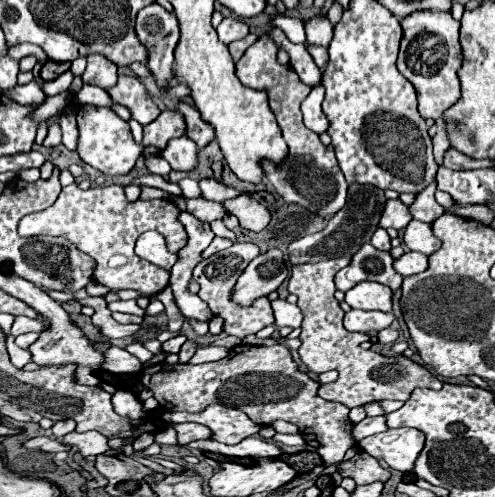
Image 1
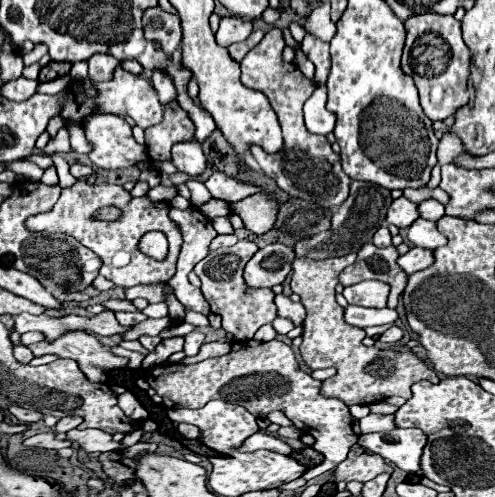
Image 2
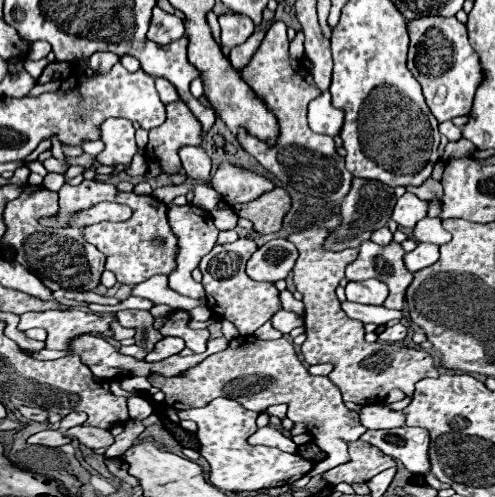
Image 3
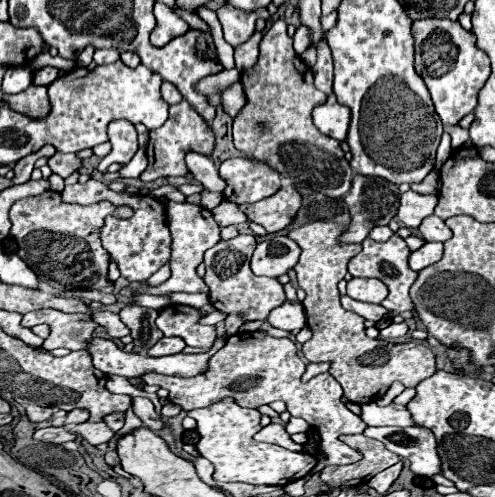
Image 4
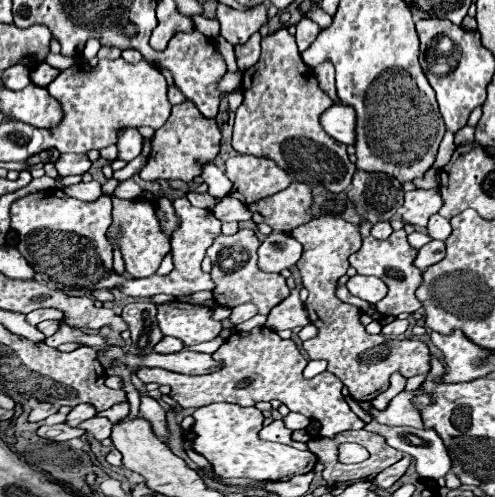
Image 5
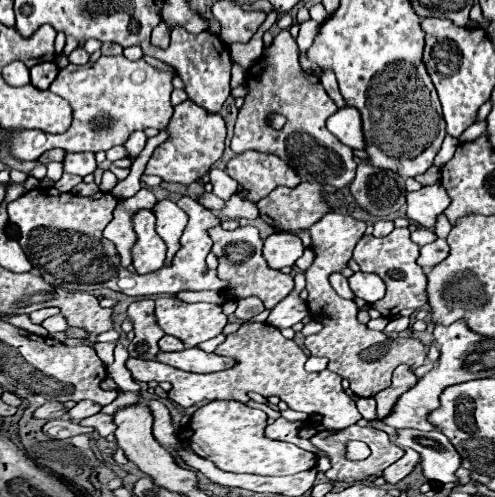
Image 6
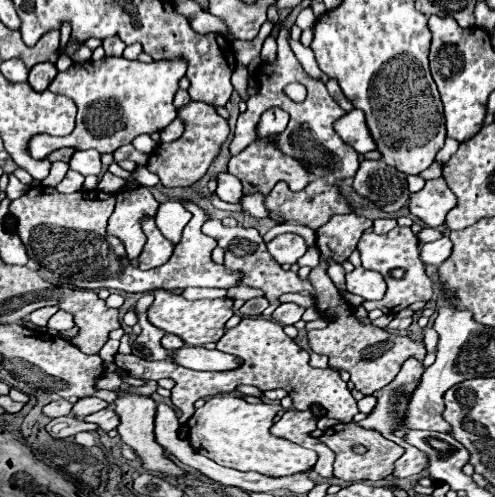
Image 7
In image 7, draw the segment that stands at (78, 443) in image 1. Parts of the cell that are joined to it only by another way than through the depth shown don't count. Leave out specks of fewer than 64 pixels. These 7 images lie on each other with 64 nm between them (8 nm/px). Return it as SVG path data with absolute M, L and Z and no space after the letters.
M110 406L110 408L104 408L104 410L100 410L100 412L94 412L94 414L86 416L84 420L98 424L98 428L102 428L104 432L114 430L114 428L118 426L118 422L120 422L120 418L118 418L118 414L114 412L112 406Z

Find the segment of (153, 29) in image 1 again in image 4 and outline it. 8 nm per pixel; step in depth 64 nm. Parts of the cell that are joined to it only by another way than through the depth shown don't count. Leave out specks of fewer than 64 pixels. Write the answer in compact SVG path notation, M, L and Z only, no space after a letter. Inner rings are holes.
M156 2L154 14L156 14L158 24L156 24L154 32L150 34L150 44L156 46L156 48L166 46L172 38L182 36L190 30L190 26L170 6L166 6L162 2ZM164 82L164 84L162 84L162 96L164 96L164 100L166 100L168 104L178 104L178 102L182 100L182 94L180 94L178 88L176 88L174 84L170 84L170 82Z

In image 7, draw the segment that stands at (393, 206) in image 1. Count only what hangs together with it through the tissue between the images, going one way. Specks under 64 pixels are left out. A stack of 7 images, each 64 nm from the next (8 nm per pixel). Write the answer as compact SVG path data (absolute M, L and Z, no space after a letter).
M442 176L436 180L428 180L424 190L416 192L410 200L410 212L432 228L442 226L446 222L448 210L452 210L454 206L456 196Z

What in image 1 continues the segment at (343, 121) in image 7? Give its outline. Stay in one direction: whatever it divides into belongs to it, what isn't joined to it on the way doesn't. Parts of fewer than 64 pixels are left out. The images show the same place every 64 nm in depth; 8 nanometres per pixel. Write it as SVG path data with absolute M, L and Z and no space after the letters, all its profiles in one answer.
M318 84L312 88L308 98L302 102L302 114L304 114L304 124L308 130L322 134L328 130L328 118L322 112L322 100L324 100L324 86Z

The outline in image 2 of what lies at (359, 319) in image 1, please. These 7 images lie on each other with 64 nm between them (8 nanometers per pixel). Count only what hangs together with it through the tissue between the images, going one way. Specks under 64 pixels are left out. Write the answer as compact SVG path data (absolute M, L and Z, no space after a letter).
M346 306L346 320L348 324L368 328L368 326L382 326L392 324L398 318L398 312L390 308L362 308L362 306Z

